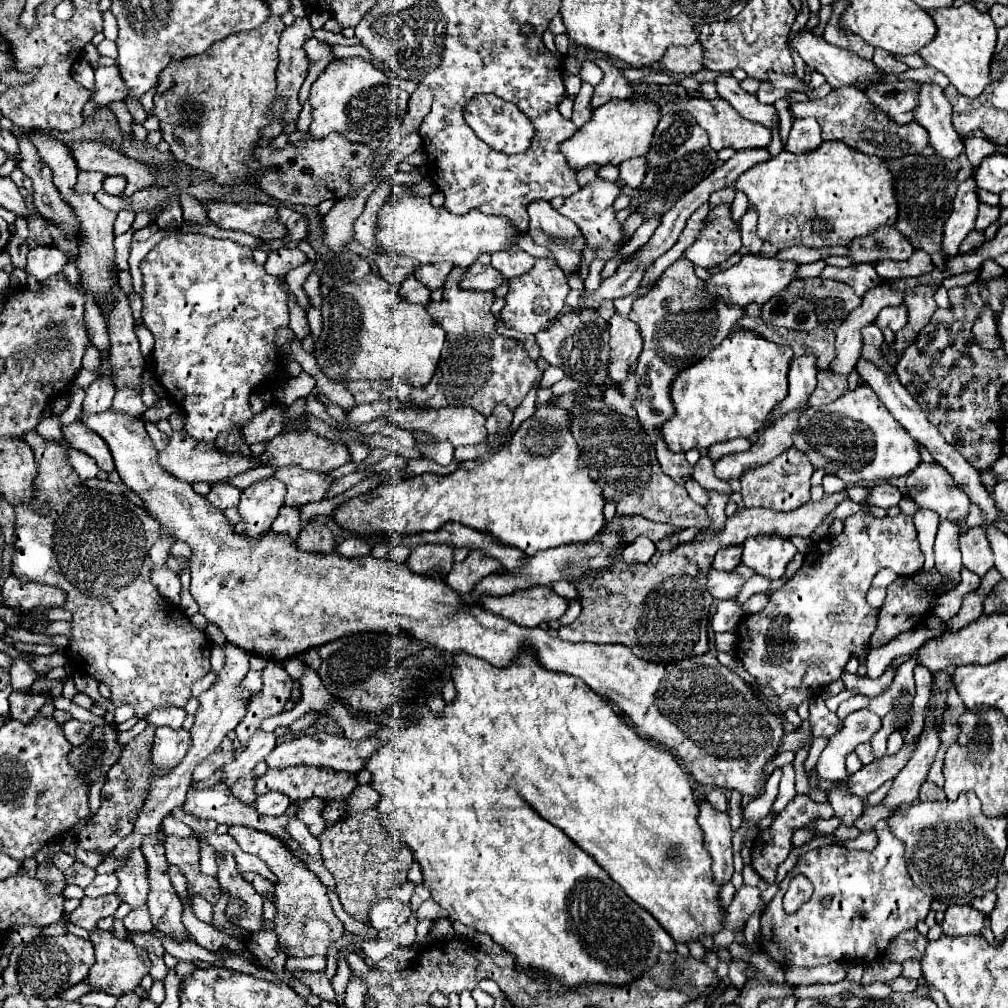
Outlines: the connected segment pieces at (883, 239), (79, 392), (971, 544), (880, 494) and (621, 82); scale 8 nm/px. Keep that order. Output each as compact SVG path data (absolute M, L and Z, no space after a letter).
M881 226L875 234L867 238L857 238L851 242L851 254L855 262L869 262L875 264L879 260L905 260L911 256L913 246L895 230L895 226Z
M76 389L72 394L70 405L61 414L60 423L62 426L67 426L73 423L81 414L82 403L85 398L83 389Z
M981 526L969 528L965 534L961 534L959 550L963 554L963 566L981 578L993 566L993 554L987 546L987 536L983 534Z
M881 482L881 484L875 484L871 488L869 498L863 504L879 506L879 508L891 508L891 506L899 504L899 498L901 498L901 492L895 486L887 484L887 482Z
M599 58L595 64L605 72L605 76L595 86L595 94L591 100L593 108L599 108L613 98L631 98L631 94L635 94L633 84L623 76L623 70L619 66L615 66L607 58Z

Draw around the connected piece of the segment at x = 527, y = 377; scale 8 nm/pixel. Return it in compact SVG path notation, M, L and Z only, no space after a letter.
M455 266L447 276L447 284L443 288L443 300L439 304L427 304L427 312L441 320L441 328L445 330L445 346L441 360L437 364L435 376L431 382L419 390L407 386L399 380L389 382L349 382L349 392L355 400L401 400L401 402L417 402L419 406L471 406L479 410L483 416L489 416L495 404L505 402L511 410L515 410L533 382L541 376L537 364L527 356L521 341L506 338L497 332L495 316L491 314L491 304L495 300L493 292L477 292L463 290L459 286L461 276L467 270Z

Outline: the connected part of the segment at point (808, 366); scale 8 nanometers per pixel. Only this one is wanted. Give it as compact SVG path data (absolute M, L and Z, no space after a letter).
M807 348L801 358L795 358L795 360L791 362L791 370L789 370L789 394L787 394L787 398L773 410L767 426L773 424L779 416L783 416L783 414L787 414L787 412L791 412L791 410L799 410L799 406L801 406L803 402L807 402L807 398L811 396L811 392L813 392L815 386L817 386L817 378L815 378L817 372L819 372L817 360L815 360L813 352Z

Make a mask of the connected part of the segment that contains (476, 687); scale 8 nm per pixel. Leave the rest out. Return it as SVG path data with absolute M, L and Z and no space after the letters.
M523 646L521 654L505 668L495 668L487 660L469 654L455 654L451 676L457 692L453 702L447 704L441 712L431 712L427 706L417 708L407 716L409 726L399 728L397 720L393 718L385 720L383 726L379 726L379 730L373 734L377 740L383 740L383 746L379 752L371 754L371 758L365 762L365 770L371 772L369 784L373 786L373 790L379 792L377 810L383 828L389 830L397 838L397 842L401 842L405 848L413 852L413 860L421 866L425 888L431 892L431 898L449 912L451 920L459 920L465 926L473 926L477 932L487 932L501 948L515 954L519 968L523 970L537 968L565 986L593 984L593 982L621 986L633 982L635 978L643 976L645 970L655 966L659 952L675 950L675 940L687 944L691 940L697 940L701 934L713 936L719 930L721 920L725 916L725 910L721 910L721 906L715 902L719 884L713 882L711 856L703 846L703 832L697 824L699 808L695 804L693 790L689 786L689 774L681 770L673 754L657 746L651 746L653 742L641 738L633 728L629 728L623 722L623 718L611 708L611 704L593 690L589 690L581 678L545 670L539 664L539 660L535 660L535 652L531 646Z

